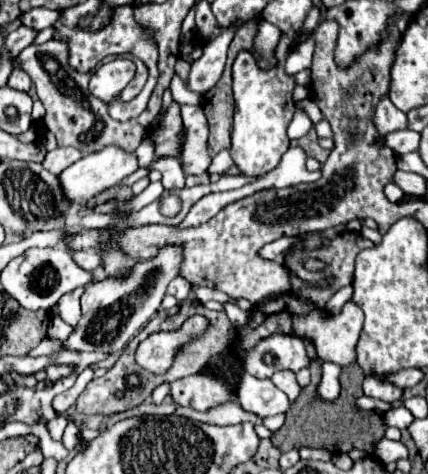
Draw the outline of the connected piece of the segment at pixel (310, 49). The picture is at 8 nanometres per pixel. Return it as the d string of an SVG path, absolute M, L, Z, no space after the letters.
M310 38L308 42L296 46L294 52L290 52L290 56L286 58L286 64L284 64L286 74L296 76L298 72L310 68L312 66L312 54L314 54L314 40Z

